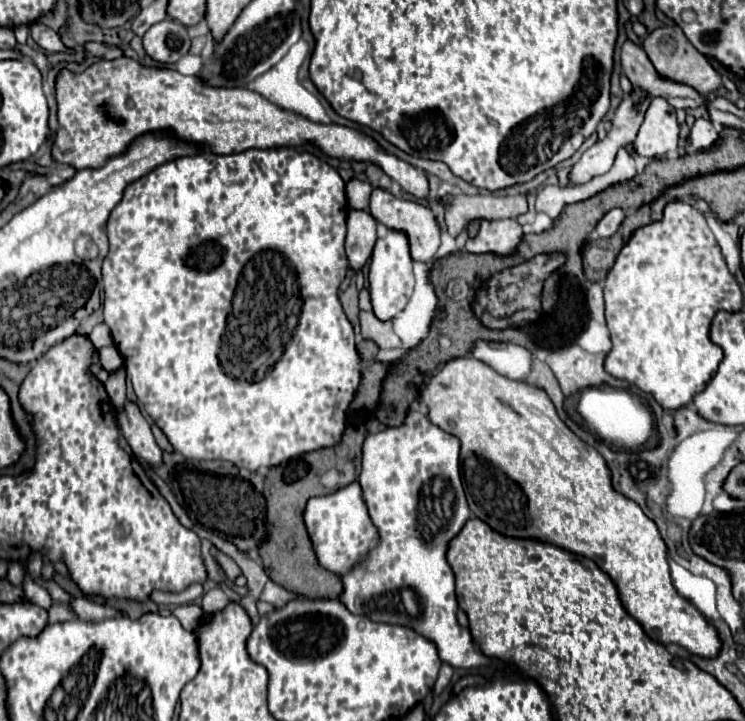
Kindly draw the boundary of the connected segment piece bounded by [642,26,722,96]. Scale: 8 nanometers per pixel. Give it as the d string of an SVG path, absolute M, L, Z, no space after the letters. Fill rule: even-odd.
M678 26L672 28L658 28L654 32L650 32L644 42L642 42L644 52L648 54L650 62L654 64L654 68L658 70L658 74L666 80L674 80L678 84L686 84L692 86L698 94L706 96L714 90L718 90L722 86L722 78L720 74L710 66L710 62L706 60L706 56L702 56L690 42L686 44L686 36ZM670 34L672 34L672 44L670 44Z

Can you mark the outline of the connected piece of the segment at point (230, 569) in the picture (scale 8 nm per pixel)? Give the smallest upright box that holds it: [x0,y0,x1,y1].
[212,548,240,580]

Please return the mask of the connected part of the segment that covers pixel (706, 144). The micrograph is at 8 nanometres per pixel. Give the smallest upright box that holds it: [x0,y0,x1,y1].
[690,118,718,150]

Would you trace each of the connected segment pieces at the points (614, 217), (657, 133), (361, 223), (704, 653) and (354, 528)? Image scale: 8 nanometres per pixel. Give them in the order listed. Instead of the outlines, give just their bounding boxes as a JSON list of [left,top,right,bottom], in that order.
[[596,208,626,238],[634,98,678,158],[346,210,376,272],[420,356,722,658],[304,482,378,576]]

